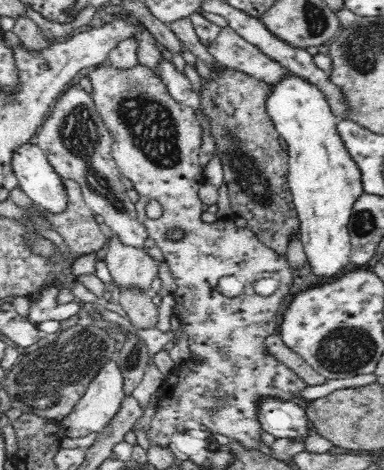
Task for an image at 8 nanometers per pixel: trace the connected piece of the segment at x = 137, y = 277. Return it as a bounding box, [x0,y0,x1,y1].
[105,234,161,291]

